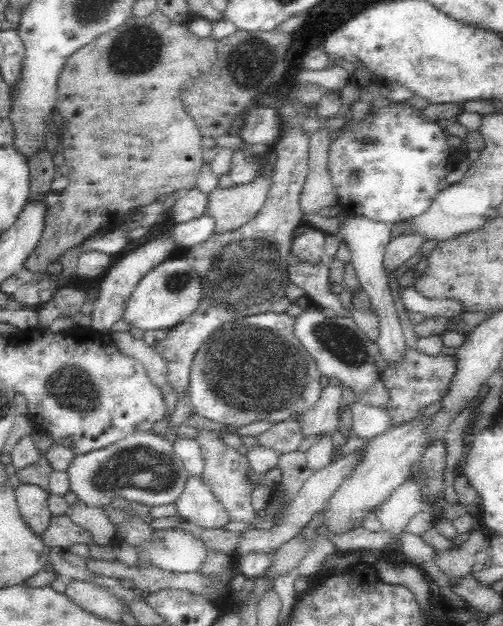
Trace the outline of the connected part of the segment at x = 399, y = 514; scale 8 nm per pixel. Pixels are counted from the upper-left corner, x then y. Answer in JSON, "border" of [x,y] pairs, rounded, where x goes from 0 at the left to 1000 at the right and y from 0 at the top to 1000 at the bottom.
{"border":[[[811,760],[755,807],[751,831],[761,839],[761,847],[775,848],[793,859],[793,853],[807,848],[815,826],[841,813],[831,773]]]}

